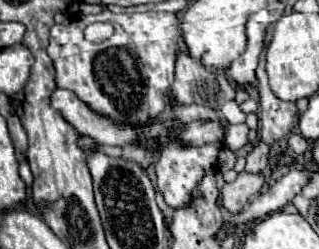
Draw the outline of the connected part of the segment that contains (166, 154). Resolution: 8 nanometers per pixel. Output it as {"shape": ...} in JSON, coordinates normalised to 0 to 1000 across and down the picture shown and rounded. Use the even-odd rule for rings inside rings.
{"shape":[[[533,574],[502,614],[502,639],[489,655],[489,703],[495,703],[495,751],[502,751],[527,831],[571,831],[589,815],[596,775],[614,759],[639,687],[658,663],[677,663],[690,598],[696,598],[696,574],[665,574],[665,582],[639,582],[639,590],[571,590],[558,574]]]}

